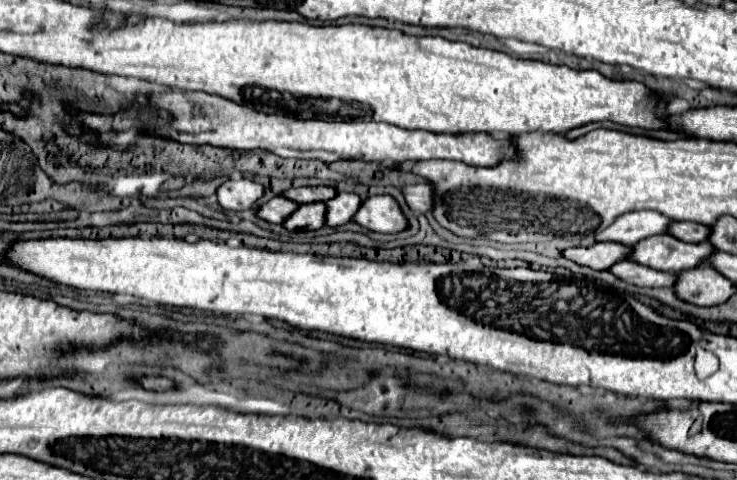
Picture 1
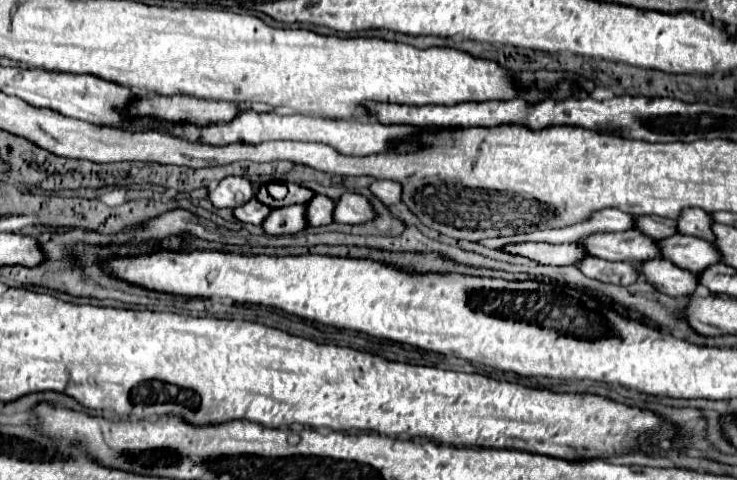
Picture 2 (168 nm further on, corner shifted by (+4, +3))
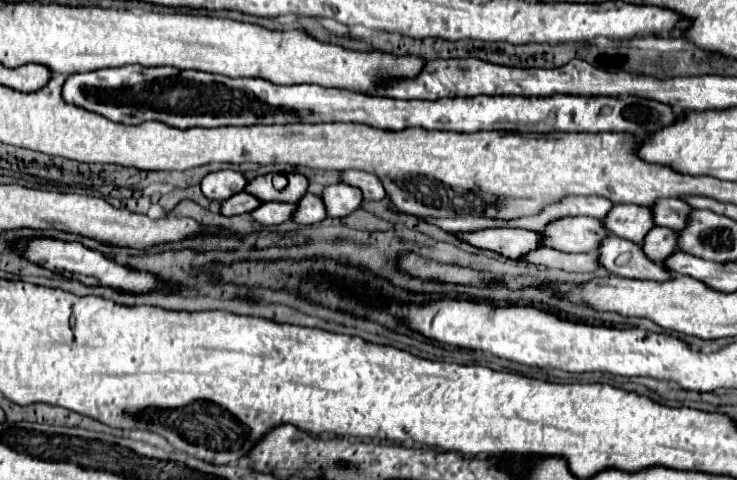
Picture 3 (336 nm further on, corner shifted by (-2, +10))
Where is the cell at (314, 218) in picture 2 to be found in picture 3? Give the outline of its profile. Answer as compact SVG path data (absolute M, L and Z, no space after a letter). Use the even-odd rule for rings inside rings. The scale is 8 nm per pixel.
M305 194L299 202L297 202L297 210L293 212L293 222L301 224L301 226L311 226L317 224L325 218L325 208L321 206L321 198L315 194Z

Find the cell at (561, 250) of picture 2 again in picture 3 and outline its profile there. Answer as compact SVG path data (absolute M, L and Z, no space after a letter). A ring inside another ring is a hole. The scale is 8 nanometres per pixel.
M485 228L469 234L455 234L461 242L467 242L481 250L491 250L507 258L519 260L529 250L541 246L541 238L535 232L521 228Z

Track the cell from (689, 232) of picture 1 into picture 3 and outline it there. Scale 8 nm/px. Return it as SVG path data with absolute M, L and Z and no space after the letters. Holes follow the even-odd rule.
M613 206L603 218L603 226L625 240L643 242L643 236L653 228L653 214L647 206Z

